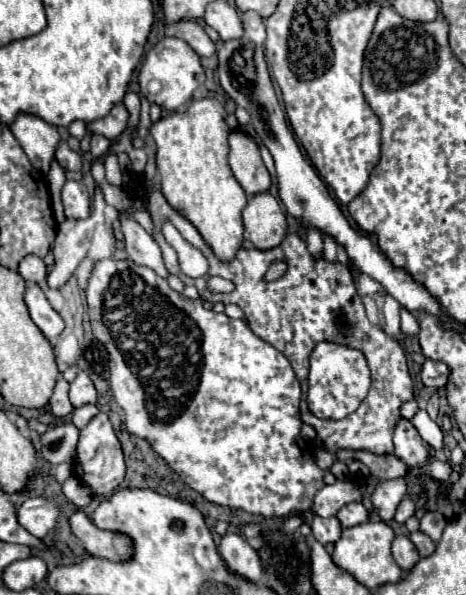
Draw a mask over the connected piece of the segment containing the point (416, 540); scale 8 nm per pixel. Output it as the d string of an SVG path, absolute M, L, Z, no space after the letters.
M413 532L409 538L411 538L411 542L417 546L417 550L419 550L421 556L433 554L435 544L433 544L433 540L431 540L427 534L423 534L423 532Z

